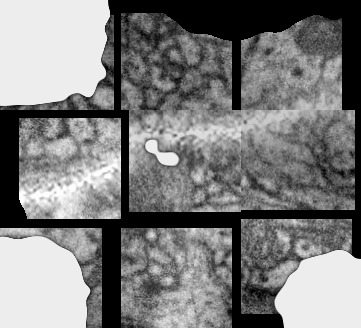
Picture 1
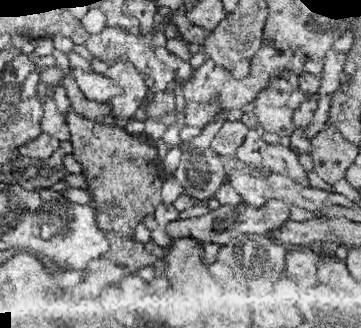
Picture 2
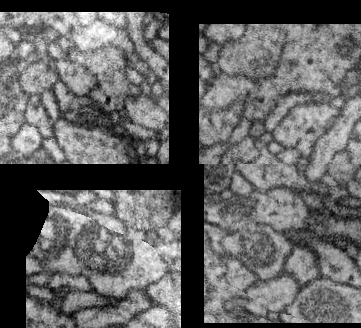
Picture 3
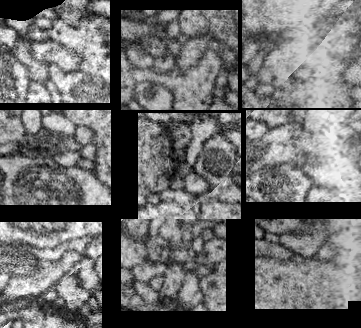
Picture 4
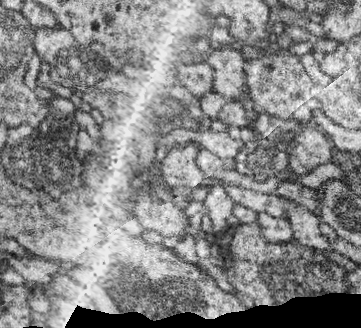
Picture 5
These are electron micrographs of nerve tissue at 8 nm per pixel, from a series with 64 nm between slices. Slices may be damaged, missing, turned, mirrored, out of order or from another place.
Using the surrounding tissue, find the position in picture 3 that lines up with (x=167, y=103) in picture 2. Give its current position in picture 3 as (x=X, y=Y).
(x=151, y=107)

